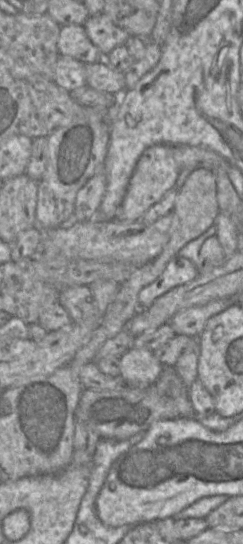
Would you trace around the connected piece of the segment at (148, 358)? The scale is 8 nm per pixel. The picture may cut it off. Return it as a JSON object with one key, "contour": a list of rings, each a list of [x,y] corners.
{"contour":[[[130,348],[120,358],[120,380],[133,388],[145,389],[159,378],[163,365],[153,352]]]}

